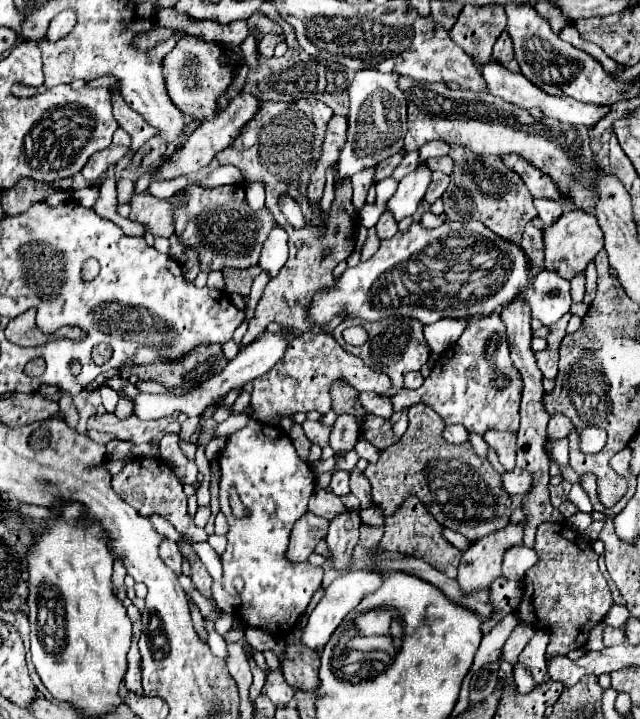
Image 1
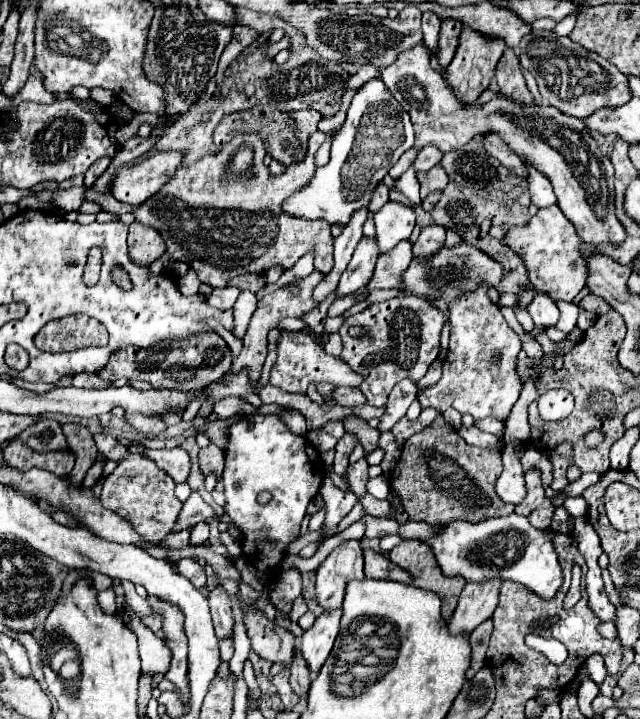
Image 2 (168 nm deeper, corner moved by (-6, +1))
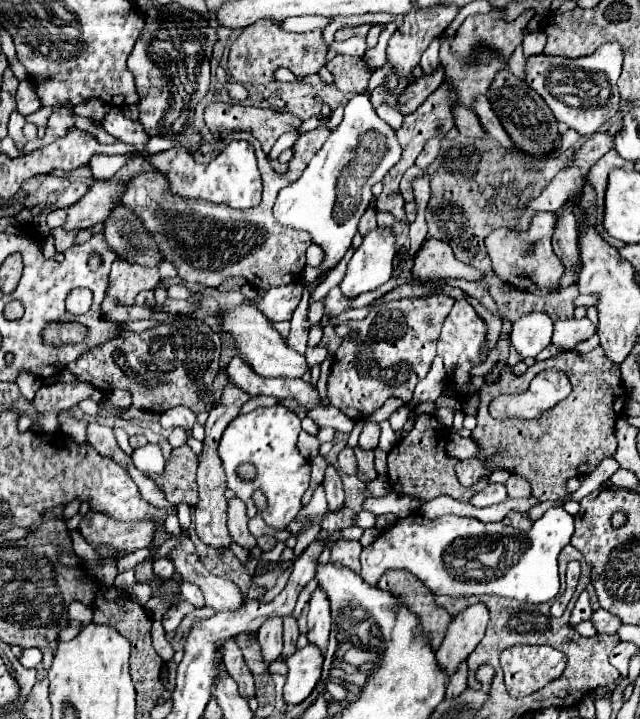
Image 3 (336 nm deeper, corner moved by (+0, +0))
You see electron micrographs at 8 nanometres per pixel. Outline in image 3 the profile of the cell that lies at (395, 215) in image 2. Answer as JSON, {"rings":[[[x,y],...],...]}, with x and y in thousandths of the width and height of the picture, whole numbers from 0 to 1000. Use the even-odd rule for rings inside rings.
{"rings":[[[583,320],[567,331],[564,345],[555,348],[552,359],[542,367],[542,378],[530,395],[533,406],[539,414],[558,414],[567,406],[580,406],[586,401],[592,401],[595,395],[602,395],[611,387],[611,364],[617,356],[617,331],[611,320]]]}

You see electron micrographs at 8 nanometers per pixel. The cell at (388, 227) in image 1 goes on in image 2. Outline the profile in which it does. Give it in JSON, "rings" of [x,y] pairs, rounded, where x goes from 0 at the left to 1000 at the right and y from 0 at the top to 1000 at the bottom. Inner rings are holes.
{"rings":[[[567,330],[561,344],[555,344],[555,352],[548,357],[548,366],[542,369],[542,377],[536,377],[533,382],[527,413],[558,405],[564,396],[570,396],[583,385],[589,355],[592,355],[589,330]]]}

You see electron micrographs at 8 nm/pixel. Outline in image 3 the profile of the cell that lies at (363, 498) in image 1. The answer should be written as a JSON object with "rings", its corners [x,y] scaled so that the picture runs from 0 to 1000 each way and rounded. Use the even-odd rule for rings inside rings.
{"rings":[[[539,620],[530,629],[530,654],[539,659],[555,659],[558,656],[558,640],[555,640],[555,629],[548,620]]]}

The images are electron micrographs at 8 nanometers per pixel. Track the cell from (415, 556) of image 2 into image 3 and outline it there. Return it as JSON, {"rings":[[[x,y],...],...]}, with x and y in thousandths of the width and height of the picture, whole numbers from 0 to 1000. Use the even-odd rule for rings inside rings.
{"rings":[[[627,793],[602,796],[592,807],[592,818],[611,823],[627,843],[636,843],[645,854],[655,857],[673,901],[683,904],[695,887],[705,860],[692,846],[680,840],[680,829],[645,798]]]}

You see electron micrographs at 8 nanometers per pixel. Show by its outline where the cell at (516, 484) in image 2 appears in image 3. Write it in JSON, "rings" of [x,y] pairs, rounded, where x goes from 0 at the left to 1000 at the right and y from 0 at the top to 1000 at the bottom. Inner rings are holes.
{"rings":[[[764,673],[761,679],[755,679],[752,684],[739,687],[739,693],[733,695],[739,704],[745,707],[758,707],[758,704],[767,704],[767,701],[780,701],[792,695],[792,682],[786,673]]]}

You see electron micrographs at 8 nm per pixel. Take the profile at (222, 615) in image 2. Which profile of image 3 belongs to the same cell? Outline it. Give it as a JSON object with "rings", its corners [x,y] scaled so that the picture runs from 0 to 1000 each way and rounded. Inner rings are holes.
{"rings":[[[364,887],[352,890],[352,929],[355,935],[367,943],[367,949],[373,951],[373,962],[383,974],[398,968],[398,951],[395,951],[395,940],[380,918],[380,910],[373,904],[373,898],[367,896]]]}

